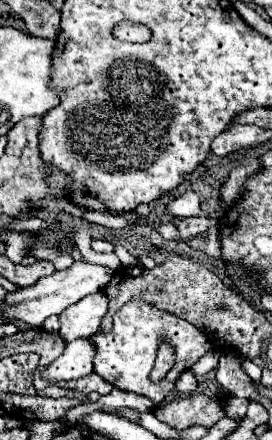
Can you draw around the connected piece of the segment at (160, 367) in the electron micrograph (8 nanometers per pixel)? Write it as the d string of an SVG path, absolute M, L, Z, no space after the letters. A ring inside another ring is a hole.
M160 344L156 364L154 364L152 372L150 372L150 380L160 382L166 376L166 372L172 368L172 364L174 364L174 350L168 344Z

